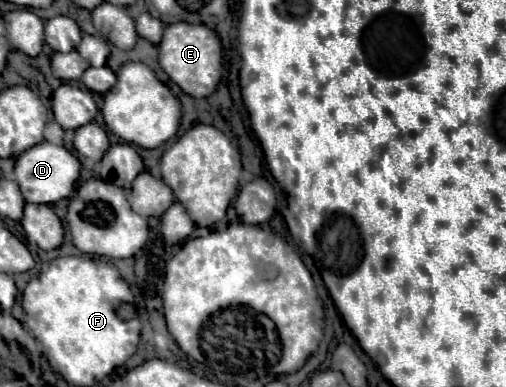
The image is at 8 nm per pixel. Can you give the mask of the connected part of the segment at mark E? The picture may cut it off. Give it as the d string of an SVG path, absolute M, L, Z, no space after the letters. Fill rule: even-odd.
M188 22L168 24L162 42L158 44L158 50L160 50L158 62L162 70L186 94L194 98L204 98L216 90L222 72L222 44L214 30L210 30L204 24L188 24Z

